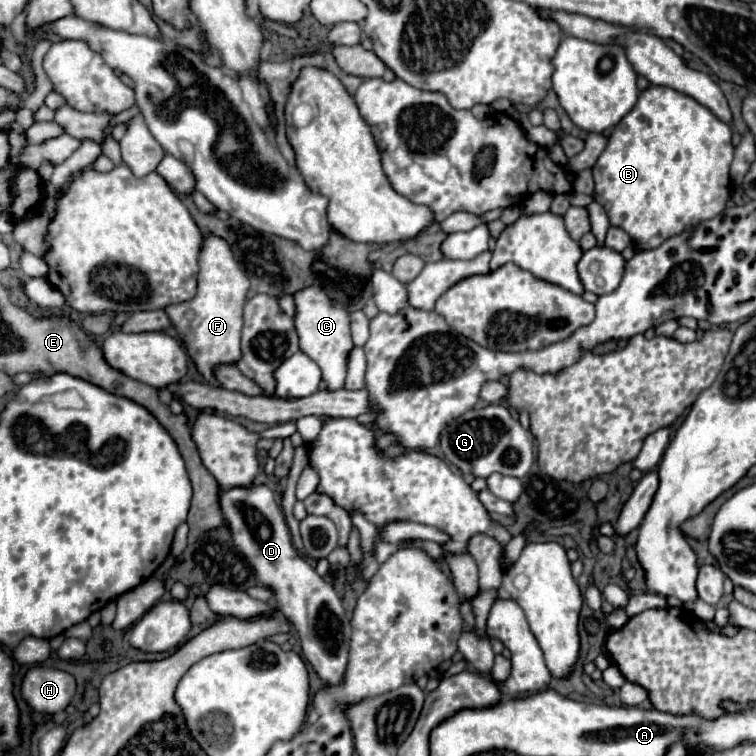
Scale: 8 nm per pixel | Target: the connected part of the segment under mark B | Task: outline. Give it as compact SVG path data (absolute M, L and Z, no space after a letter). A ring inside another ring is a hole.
M648 86L640 92L636 106L614 128L594 172L594 200L606 210L610 224L622 228L642 250L658 248L684 228L718 216L731 196L728 168L732 162L730 126L718 120L706 106L672 88Z

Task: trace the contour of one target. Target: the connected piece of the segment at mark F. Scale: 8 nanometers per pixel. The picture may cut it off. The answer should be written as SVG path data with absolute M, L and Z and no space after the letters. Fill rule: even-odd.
M216 234L204 236L198 264L200 264L200 272L198 272L196 296L188 302L164 308L164 312L170 316L178 336L184 340L186 350L194 360L198 372L204 376L206 382L210 382L212 386L218 386L212 368L216 364L234 364L240 360L242 308L246 302L250 280L246 280L246 274L242 272L242 268L238 268L238 262L234 260L234 254L230 252L230 246L226 244L226 240L222 240ZM186 310L196 312L194 320L184 318Z

